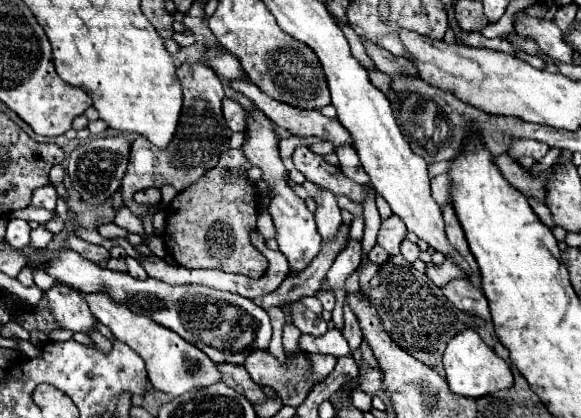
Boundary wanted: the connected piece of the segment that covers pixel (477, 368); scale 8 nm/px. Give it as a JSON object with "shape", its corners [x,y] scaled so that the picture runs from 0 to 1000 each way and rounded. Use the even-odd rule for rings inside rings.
{"shape":[[[809,785],[785,799],[771,818],[764,837],[764,885],[768,885],[768,909],[775,919],[775,933],[792,947],[806,947],[806,952],[830,952],[857,933],[871,933],[885,919],[878,871],[857,856],[854,842],[843,828],[836,828],[830,809]]]}

